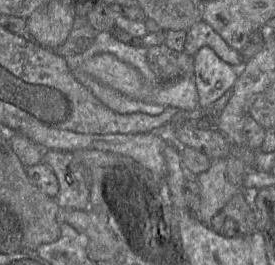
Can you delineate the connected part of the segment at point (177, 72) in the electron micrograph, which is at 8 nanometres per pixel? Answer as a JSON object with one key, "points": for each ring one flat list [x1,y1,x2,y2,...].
{"points":[[165,44,149,47,147,62,161,83,173,82,181,77,192,76,193,56,178,52]]}

